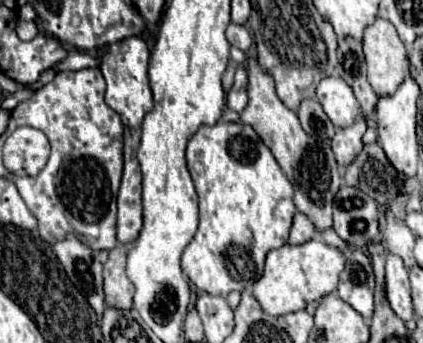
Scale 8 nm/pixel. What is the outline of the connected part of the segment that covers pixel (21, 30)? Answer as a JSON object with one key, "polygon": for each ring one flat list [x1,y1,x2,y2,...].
{"polygon":[[20,20,18,26,16,26,16,32,22,40,32,40,36,34,38,34,38,28,36,28,36,22,24,22]]}

